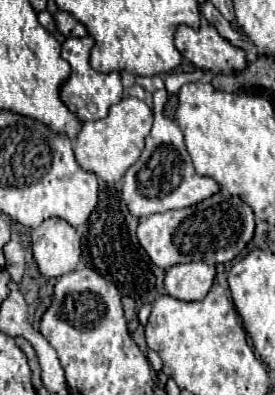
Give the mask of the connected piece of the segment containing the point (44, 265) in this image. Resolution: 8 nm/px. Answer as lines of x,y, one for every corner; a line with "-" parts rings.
47,219
31,231
33,257
41,275
61,277
75,269
81,259
77,231
63,219

